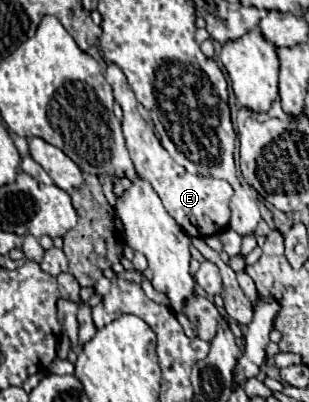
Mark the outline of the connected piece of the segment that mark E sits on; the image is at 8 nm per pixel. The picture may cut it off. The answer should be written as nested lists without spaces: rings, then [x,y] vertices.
[[[108,64],[106,80],[112,86],[114,100],[120,104],[120,108],[124,112],[122,130],[124,130],[130,158],[132,158],[136,170],[142,174],[142,178],[148,180],[152,184],[152,188],[156,190],[166,212],[192,238],[204,238],[204,236],[212,236],[212,234],[218,234],[220,230],[224,230],[230,222],[230,208],[228,208],[230,194],[232,194],[230,184],[222,182],[218,178],[210,178],[210,176],[206,178],[206,176],[188,174],[182,166],[178,166],[170,158],[170,154],[162,148],[162,144],[158,142],[158,136],[154,134],[154,130],[138,114],[138,102],[136,102],[136,96],[132,92],[124,72],[116,64]]]

